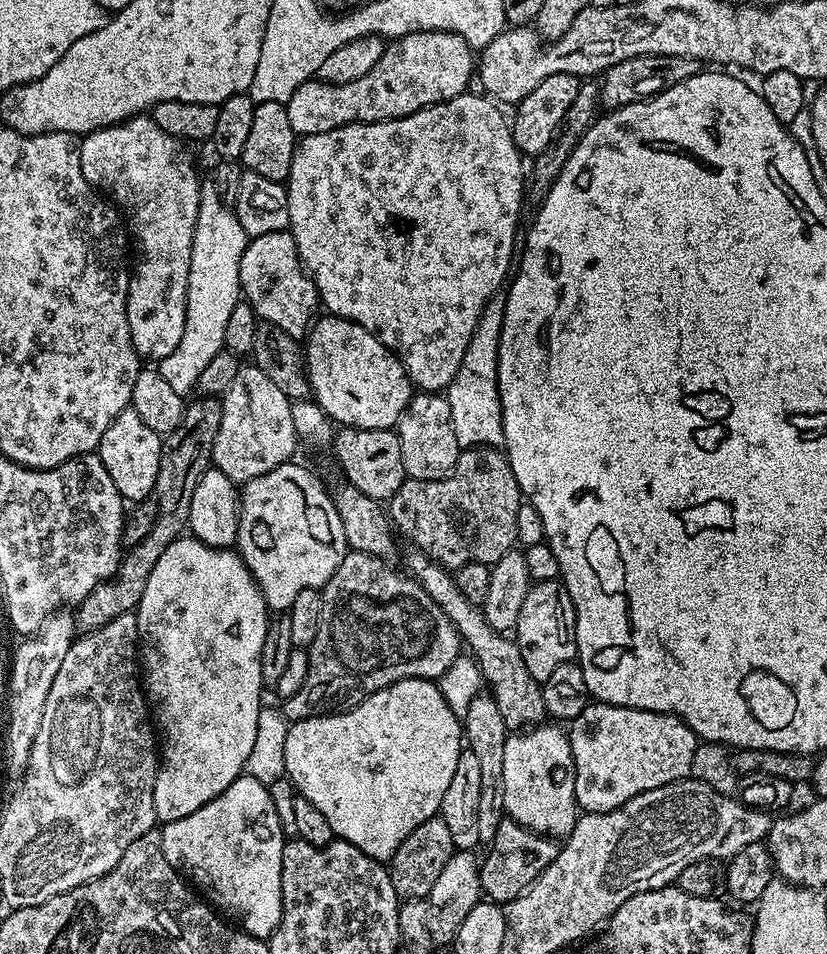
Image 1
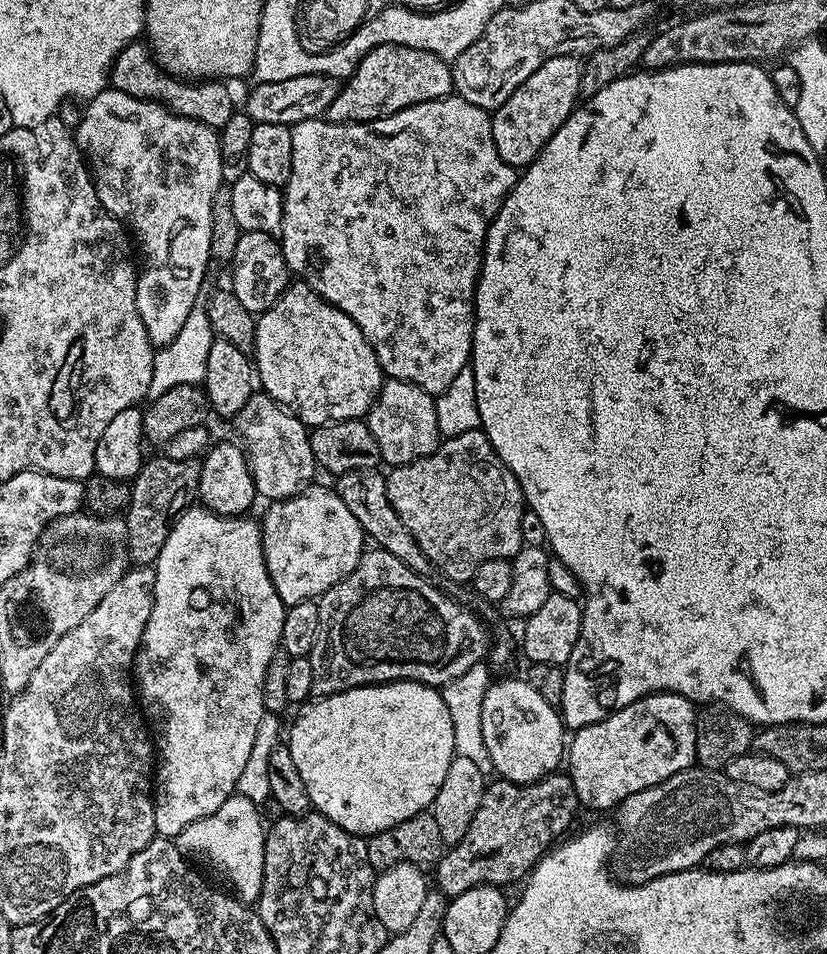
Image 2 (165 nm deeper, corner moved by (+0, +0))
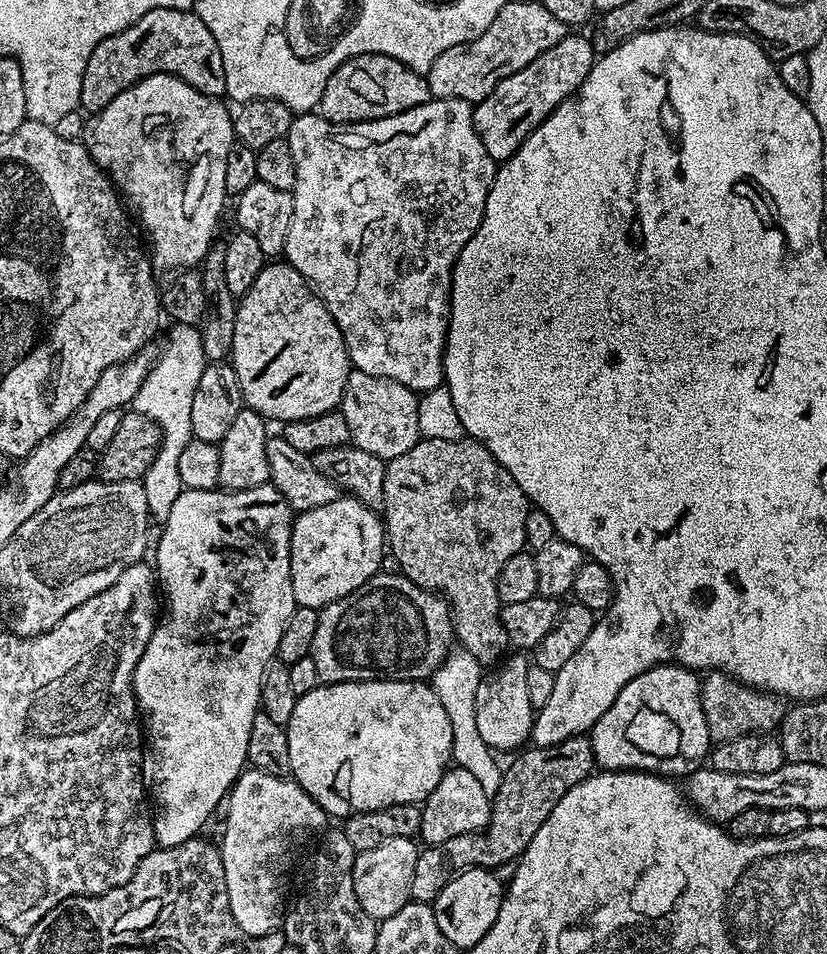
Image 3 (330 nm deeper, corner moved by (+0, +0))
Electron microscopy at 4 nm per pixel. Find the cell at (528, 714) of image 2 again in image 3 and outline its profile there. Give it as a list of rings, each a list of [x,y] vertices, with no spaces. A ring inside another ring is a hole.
[[[524,654],[512,655],[499,666],[493,667],[489,676],[487,673],[481,679],[476,695],[478,734],[482,734],[482,742],[486,742],[488,747],[497,753],[508,752],[516,747],[519,749],[532,735],[534,709],[530,702],[529,687],[526,686],[526,672],[530,660],[529,657],[524,657],[527,656]]]

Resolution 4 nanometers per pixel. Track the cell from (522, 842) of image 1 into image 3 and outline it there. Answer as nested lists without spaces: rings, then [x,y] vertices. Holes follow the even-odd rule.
[[[584,734],[571,736],[566,738],[566,742],[545,748],[528,746],[520,754],[509,768],[507,765],[503,769],[498,790],[490,798],[492,813],[484,831],[458,834],[458,838],[450,838],[450,842],[420,848],[408,891],[413,901],[431,904],[446,882],[468,868],[496,870],[499,864],[511,865],[519,861],[526,846],[530,846],[530,838],[534,838],[542,822],[550,818],[550,810],[558,806],[562,794],[566,794],[568,788],[578,786],[578,782],[594,772],[592,741]]]

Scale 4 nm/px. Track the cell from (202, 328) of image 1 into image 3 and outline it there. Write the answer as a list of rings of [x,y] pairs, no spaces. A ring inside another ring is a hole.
[[[173,323],[171,327],[164,349],[159,349],[156,363],[150,374],[146,374],[146,382],[142,382],[142,387],[138,394],[134,394],[130,405],[131,411],[140,412],[160,428],[160,449],[156,451],[154,462],[150,462],[150,470],[146,470],[142,481],[146,490],[148,515],[151,523],[156,526],[162,526],[168,521],[170,506],[174,506],[180,493],[185,491],[181,475],[178,474],[178,458],[194,438],[190,424],[190,406],[193,405],[194,392],[206,365],[201,329],[194,324]]]

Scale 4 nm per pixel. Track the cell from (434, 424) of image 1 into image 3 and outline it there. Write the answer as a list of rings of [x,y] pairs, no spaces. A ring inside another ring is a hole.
[[[355,370],[349,371],[346,390],[340,399],[339,411],[350,426],[350,441],[355,447],[374,454],[385,462],[406,454],[422,439],[418,426],[419,399],[402,382],[366,374]]]

